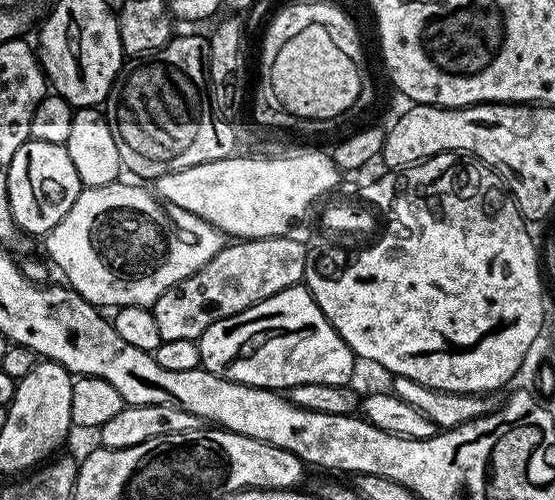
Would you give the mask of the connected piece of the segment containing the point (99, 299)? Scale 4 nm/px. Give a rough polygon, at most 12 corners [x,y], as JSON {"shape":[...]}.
{"shape":[[117,180],[43,239],[97,308],[151,308],[226,244]]}

